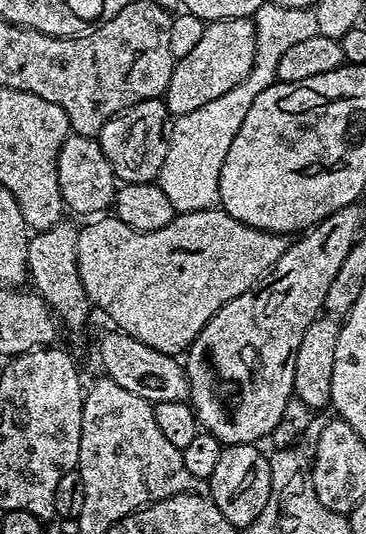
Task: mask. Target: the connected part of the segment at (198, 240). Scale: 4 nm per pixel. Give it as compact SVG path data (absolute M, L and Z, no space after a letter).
M222 208L194 210L188 214L176 213L175 219L169 224L165 224L165 228L161 228L157 232L134 230L129 228L129 224L125 224L120 218L114 216L99 216L88 222L91 223L79 230L79 239L75 242L75 267L79 273L81 284L91 300L92 307L96 311L104 310L119 325L116 327L122 333L141 340L141 344L149 344L149 348L157 348L157 352L165 352L172 356L182 355L193 339L201 332L201 328L205 328L207 321L222 306L229 304L229 300L241 296L241 292L250 290L252 286L256 285L266 275L267 271L277 264L277 260L287 251L289 245L288 239L284 235L268 234L265 230L254 230L252 226L243 226L237 220L233 220L233 216L226 214Z

